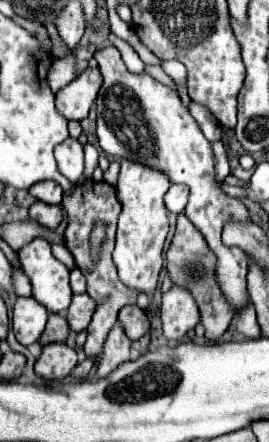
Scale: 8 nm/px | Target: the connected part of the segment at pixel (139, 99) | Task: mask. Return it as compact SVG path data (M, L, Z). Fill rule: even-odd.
M113 45L95 51L95 59L103 75L103 85L95 101L97 137L101 149L111 159L129 159L157 169L165 173L171 183L183 183L191 189L185 215L205 237L209 249L217 255L217 283L229 305L235 309L235 313L239 313L249 301L245 283L249 259L243 249L225 247L221 243L221 229L229 221L249 221L249 209L239 199L231 199L223 193L221 183L215 177L215 157L211 143L201 133L189 109L181 103L177 91L171 91L167 85L157 83L151 75L129 73L121 59L121 53ZM113 85L121 85L125 91L109 91Z

